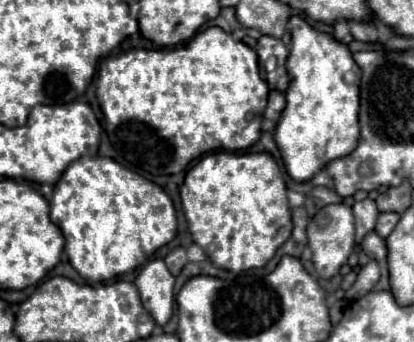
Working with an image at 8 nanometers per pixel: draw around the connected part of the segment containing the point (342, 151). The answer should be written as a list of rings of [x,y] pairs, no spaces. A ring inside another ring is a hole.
[[[293,16],[289,20],[291,30],[291,54],[287,58],[287,72],[291,84],[285,92],[287,106],[281,114],[281,120],[275,130],[275,142],[281,150],[285,168],[295,182],[311,180],[327,162],[351,154],[359,142],[359,84],[361,84],[361,68],[355,64],[353,54],[347,44],[335,40],[331,34],[317,32],[311,28],[301,16]]]

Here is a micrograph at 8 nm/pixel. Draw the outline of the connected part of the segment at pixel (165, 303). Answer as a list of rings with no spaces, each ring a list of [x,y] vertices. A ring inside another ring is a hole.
[[[161,258],[149,260],[141,268],[141,272],[135,280],[135,286],[139,290],[145,310],[153,316],[153,320],[159,326],[167,324],[173,314],[175,276],[167,270],[165,262]]]

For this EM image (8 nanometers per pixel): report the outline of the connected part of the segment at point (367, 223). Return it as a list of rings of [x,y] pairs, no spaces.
[[[365,198],[353,204],[353,216],[355,216],[355,238],[357,238],[357,244],[361,244],[361,240],[375,228],[379,210],[373,200]]]

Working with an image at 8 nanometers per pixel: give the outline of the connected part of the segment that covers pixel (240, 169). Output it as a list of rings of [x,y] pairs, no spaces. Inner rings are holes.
[[[211,152],[203,156],[185,176],[181,186],[181,202],[193,240],[203,248],[213,266],[229,272],[263,268],[293,230],[285,180],[277,162],[267,152]]]

